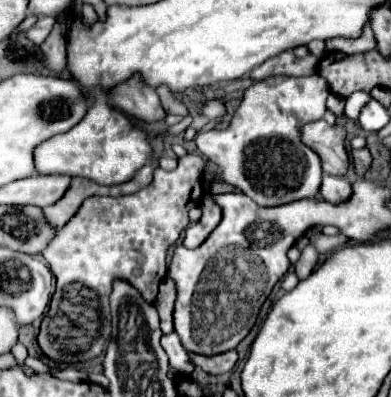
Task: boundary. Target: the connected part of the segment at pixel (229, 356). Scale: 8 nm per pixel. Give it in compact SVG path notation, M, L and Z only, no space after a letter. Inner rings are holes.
M226 352L216 356L192 356L192 362L208 374L226 374L234 368L236 360L238 360L236 352Z

